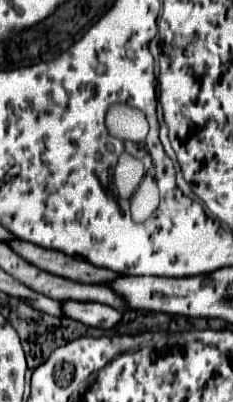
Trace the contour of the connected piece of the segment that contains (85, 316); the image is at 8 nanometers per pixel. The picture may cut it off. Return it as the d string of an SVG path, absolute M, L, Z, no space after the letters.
M64 301L62 309L66 313L66 317L76 319L84 325L90 327L102 327L102 329L112 329L122 321L122 313L100 305L100 303L80 303L80 301Z

